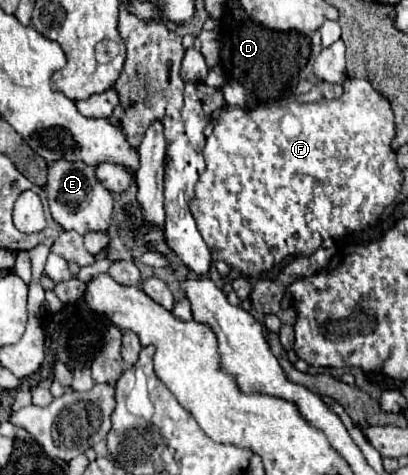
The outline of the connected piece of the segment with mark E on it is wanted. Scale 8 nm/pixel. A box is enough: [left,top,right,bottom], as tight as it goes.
[45,160,113,236]

